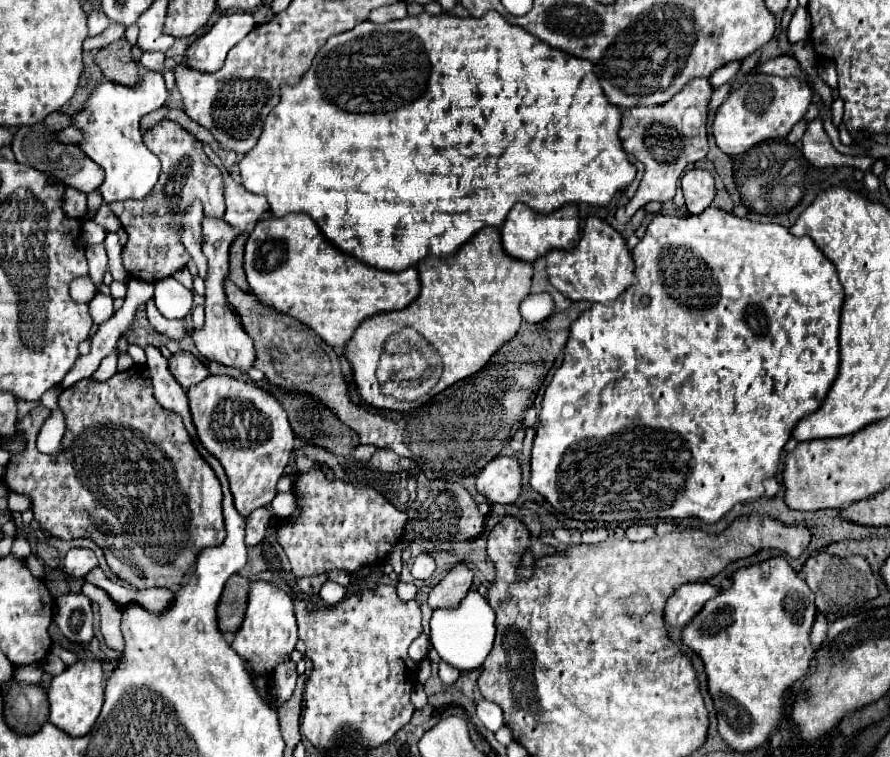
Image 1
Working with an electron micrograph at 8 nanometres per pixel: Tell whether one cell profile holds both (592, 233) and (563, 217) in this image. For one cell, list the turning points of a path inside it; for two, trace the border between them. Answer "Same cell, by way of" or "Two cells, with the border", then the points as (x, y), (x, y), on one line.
Two cells, with the border (544, 257), (547, 256), (547, 253), (549, 251), (552, 251), (553, 249), (575, 249), (575, 247), (577, 247), (580, 241), (580, 230), (582, 223)

